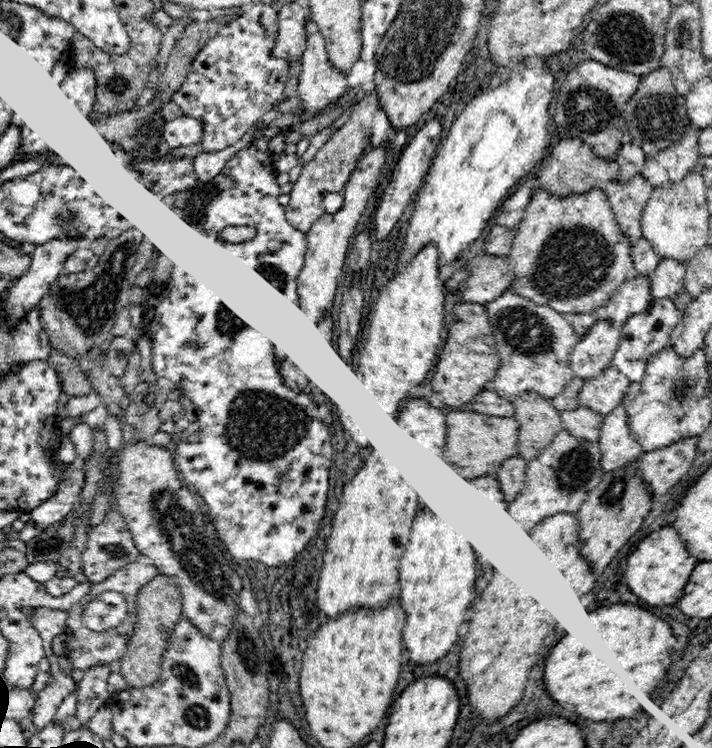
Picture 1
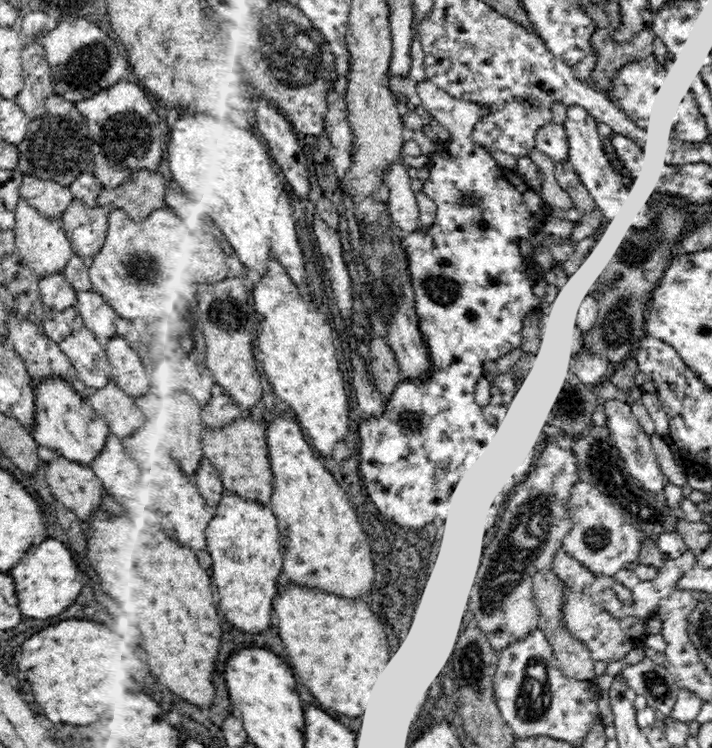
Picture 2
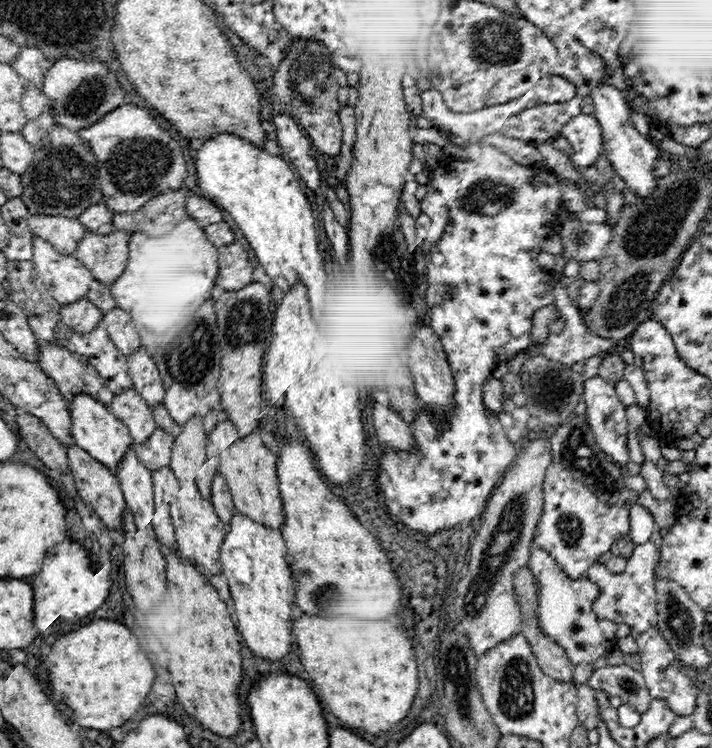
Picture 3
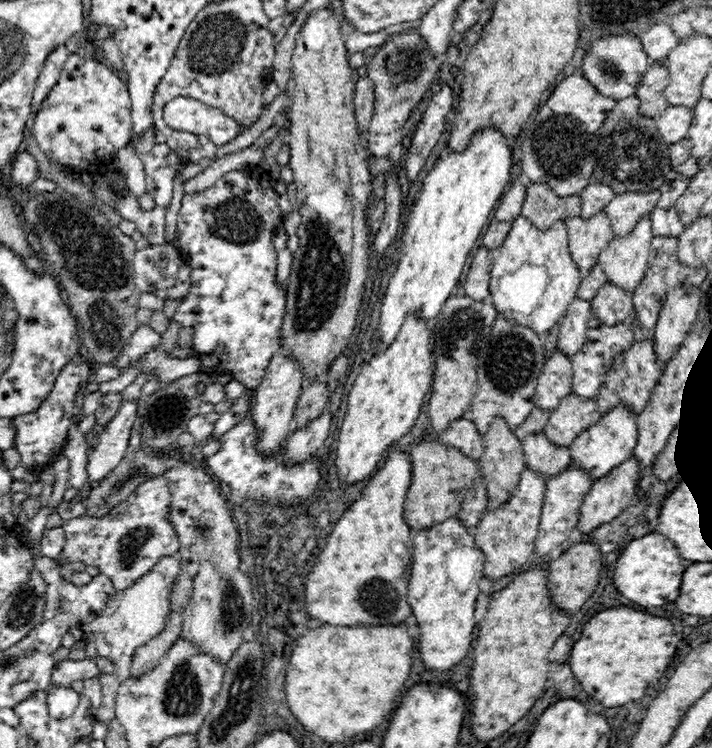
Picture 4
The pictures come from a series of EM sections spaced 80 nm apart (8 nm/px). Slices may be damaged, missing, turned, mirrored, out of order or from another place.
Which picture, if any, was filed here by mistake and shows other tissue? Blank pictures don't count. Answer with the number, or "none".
none

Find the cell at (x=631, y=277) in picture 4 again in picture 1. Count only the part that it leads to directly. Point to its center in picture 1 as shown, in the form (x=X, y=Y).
(x=676, y=222)

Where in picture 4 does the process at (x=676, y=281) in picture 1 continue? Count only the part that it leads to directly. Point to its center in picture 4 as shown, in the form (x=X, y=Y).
(x=609, y=305)

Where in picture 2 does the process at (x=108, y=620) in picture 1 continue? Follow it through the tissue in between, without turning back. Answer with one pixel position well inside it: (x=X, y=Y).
(x=659, y=598)

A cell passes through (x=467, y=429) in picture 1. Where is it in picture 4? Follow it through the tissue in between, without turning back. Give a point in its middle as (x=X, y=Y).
(x=440, y=475)

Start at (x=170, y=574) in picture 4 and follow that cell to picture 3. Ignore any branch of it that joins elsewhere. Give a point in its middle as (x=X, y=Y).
(x=566, y=611)

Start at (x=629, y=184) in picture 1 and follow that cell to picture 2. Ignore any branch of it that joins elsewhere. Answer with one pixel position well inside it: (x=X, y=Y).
(x=86, y=226)

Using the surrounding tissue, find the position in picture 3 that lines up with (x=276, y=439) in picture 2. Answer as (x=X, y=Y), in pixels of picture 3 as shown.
(x=283, y=452)

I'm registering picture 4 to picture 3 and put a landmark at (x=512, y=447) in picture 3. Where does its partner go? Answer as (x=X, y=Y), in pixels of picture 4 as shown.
(x=202, y=455)

